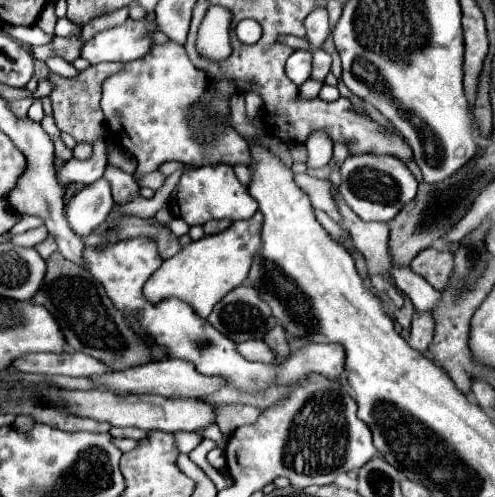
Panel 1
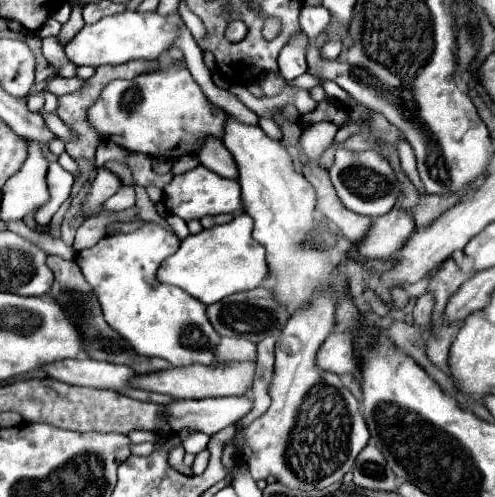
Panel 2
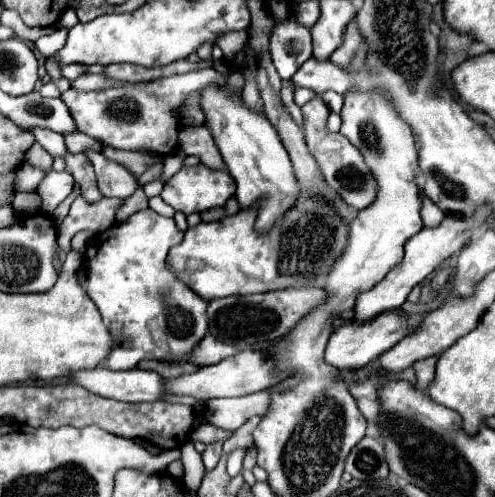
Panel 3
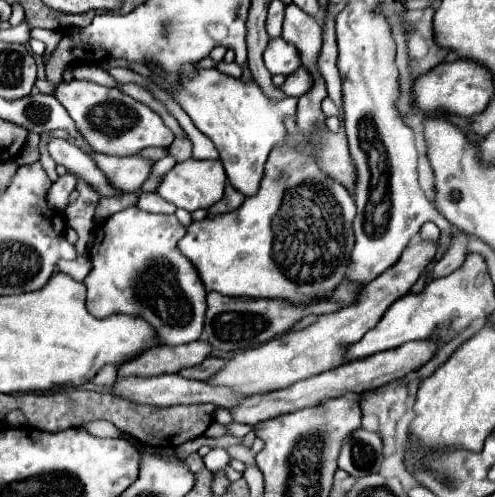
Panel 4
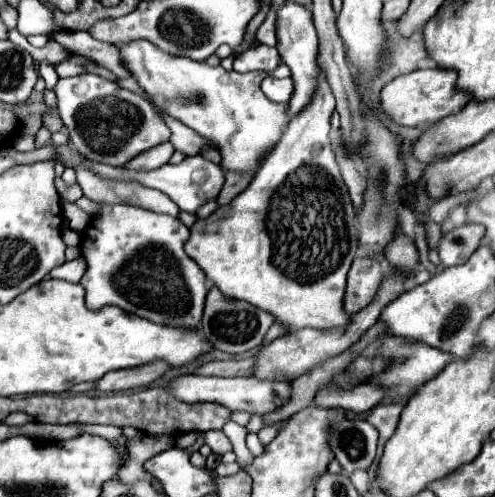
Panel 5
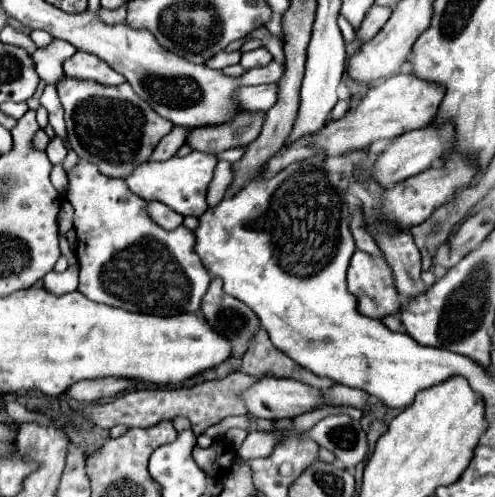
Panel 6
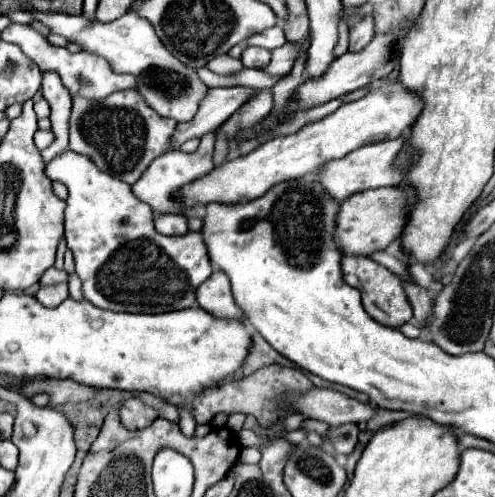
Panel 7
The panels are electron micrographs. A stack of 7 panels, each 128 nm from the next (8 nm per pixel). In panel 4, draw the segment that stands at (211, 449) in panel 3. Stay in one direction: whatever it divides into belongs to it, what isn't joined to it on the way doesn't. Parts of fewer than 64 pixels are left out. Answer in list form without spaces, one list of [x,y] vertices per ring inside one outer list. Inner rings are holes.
[[[212,448],[210,454],[204,458],[205,464],[212,465],[212,468],[224,468],[230,462],[230,456],[224,448]]]

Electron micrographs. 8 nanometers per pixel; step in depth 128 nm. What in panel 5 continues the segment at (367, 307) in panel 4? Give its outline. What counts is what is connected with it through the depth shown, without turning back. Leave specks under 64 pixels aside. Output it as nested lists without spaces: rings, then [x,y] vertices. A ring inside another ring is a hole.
[[[388,272],[384,284],[380,286],[380,292],[376,294],[376,300],[372,300],[372,304],[368,304],[368,308],[360,310],[356,316],[350,316],[352,322],[348,328],[336,328],[336,330],[314,330],[314,328],[304,328],[304,330],[296,330],[290,336],[282,336],[276,338],[272,344],[268,344],[266,348],[260,350],[258,360],[256,360],[256,372],[254,376],[260,380],[294,380],[300,374],[308,372],[312,366],[316,366],[318,362],[324,362],[332,356],[342,354],[344,350],[348,350],[354,342],[360,340],[360,336],[378,320],[382,308],[394,300],[396,292],[404,290],[404,276],[402,274],[394,274]]]

